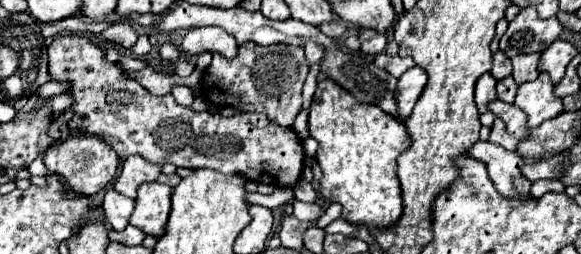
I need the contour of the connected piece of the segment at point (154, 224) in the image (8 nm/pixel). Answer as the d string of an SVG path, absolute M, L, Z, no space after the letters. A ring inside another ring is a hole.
M141 184L137 204L129 222L149 236L163 236L171 210L171 192L173 188L165 184Z

